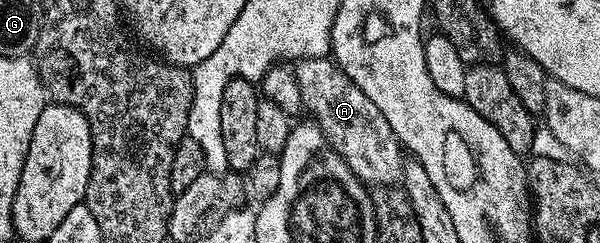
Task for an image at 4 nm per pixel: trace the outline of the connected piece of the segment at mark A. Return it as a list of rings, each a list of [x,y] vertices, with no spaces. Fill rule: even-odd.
[[[304,57],[293,65],[297,85],[300,87],[302,108],[309,114],[310,120],[323,132],[323,140],[335,150],[335,154],[345,163],[349,163],[349,171],[357,175],[357,179],[368,187],[395,187],[403,180],[404,152],[401,150],[400,138],[395,137],[393,127],[389,127],[387,117],[377,111],[377,103],[361,91],[338,69],[334,60],[327,57]]]

